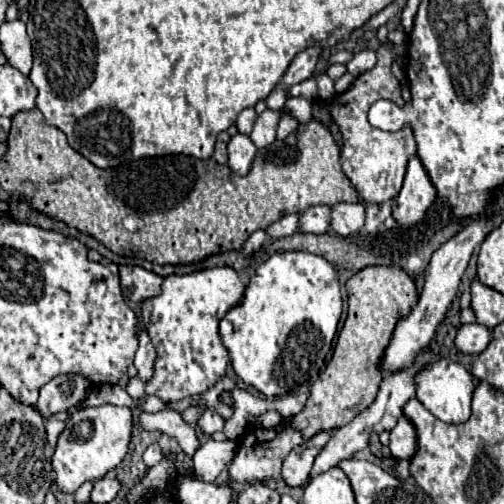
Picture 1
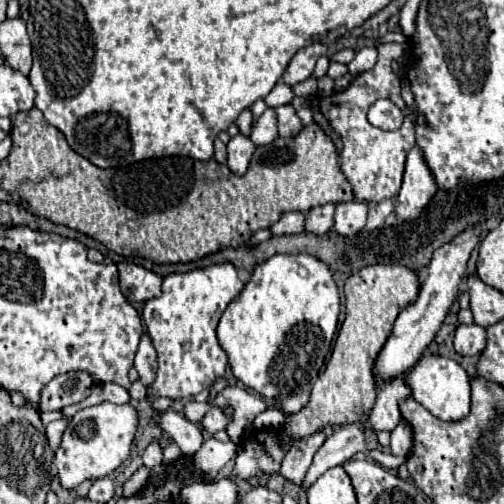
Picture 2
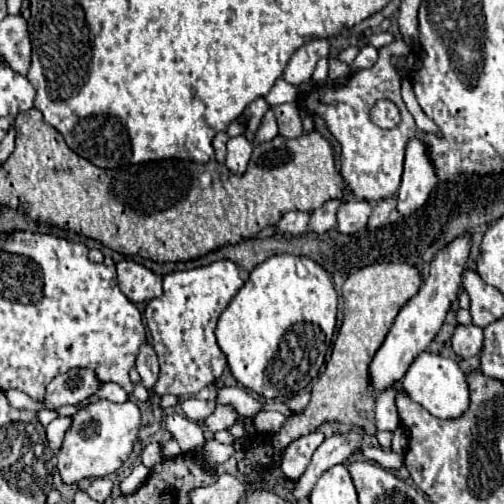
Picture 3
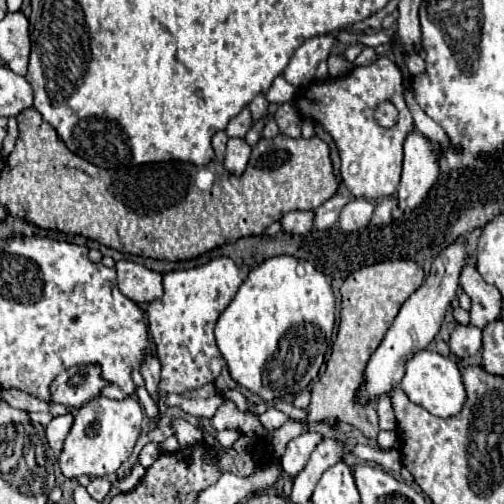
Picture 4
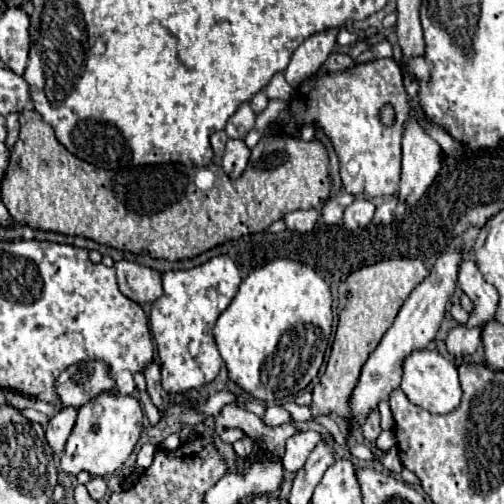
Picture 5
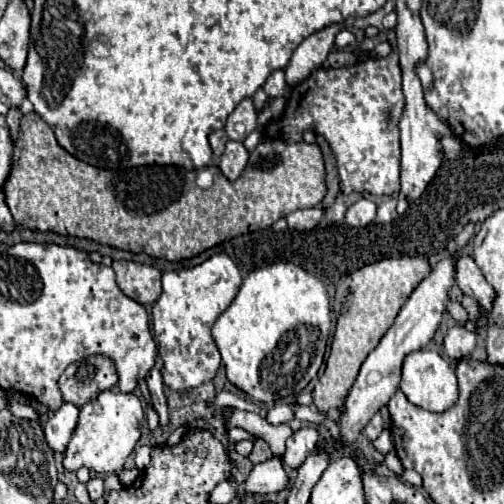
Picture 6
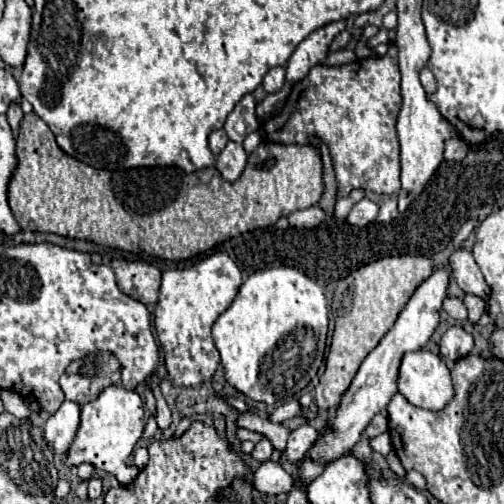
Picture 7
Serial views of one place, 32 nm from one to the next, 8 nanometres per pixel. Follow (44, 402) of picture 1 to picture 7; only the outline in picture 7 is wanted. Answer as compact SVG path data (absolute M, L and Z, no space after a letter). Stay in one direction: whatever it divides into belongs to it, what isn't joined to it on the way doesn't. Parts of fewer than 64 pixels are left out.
M94 352L92 356L74 360L60 378L60 388L66 400L86 404L94 400L104 388L120 382L120 366L114 356Z

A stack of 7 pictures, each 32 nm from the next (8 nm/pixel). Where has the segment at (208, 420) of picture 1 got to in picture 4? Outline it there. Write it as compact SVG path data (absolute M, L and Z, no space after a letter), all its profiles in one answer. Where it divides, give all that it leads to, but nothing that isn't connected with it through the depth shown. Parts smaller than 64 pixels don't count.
M398 260L398 262L380 262L380 264L364 266L356 272L352 272L344 280L344 284L340 288L340 294L342 294L340 316L342 318L340 318L338 336L332 346L330 362L326 362L325 372L319 376L317 383L312 388L312 402L308 406L306 420L290 418L282 428L278 428L274 432L266 432L260 426L256 414L244 414L232 402L224 402L216 410L216 414L210 418L212 430L242 428L242 432L250 438L262 436L268 442L268 448L272 448L272 452L276 452L276 456L284 454L284 448L292 438L308 432L310 424L318 424L324 420L336 420L336 422L356 426L358 430L364 432L364 436L376 438L380 429L374 404L364 404L364 406L358 404L356 394L364 382L364 372L366 372L366 364L368 364L370 356L380 346L382 338L386 336L388 328L392 326L402 304L420 288L422 278L424 278L424 270L420 264L410 262L410 260Z

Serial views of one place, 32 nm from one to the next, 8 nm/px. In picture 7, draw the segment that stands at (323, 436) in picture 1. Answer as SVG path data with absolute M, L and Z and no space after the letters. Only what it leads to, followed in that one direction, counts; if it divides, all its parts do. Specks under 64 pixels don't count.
M308 424L292 430L286 444L286 452L284 452L286 460L292 464L300 464L316 440L318 440L318 432Z

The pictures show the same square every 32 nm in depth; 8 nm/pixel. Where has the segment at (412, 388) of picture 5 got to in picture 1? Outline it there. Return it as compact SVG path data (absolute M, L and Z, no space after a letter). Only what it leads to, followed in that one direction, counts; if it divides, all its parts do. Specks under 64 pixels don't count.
M442 358L436 364L430 364L424 372L418 374L416 380L416 398L442 422L448 424L464 424L470 418L470 404L474 392L472 374L454 360Z

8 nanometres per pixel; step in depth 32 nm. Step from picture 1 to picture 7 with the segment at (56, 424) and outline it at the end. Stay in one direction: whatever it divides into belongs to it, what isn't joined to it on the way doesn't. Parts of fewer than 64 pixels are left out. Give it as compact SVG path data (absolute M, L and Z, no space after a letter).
M66 400L56 414L52 414L44 426L44 438L52 446L56 454L68 452L68 444L72 442L72 436L76 434L80 418L80 406Z

